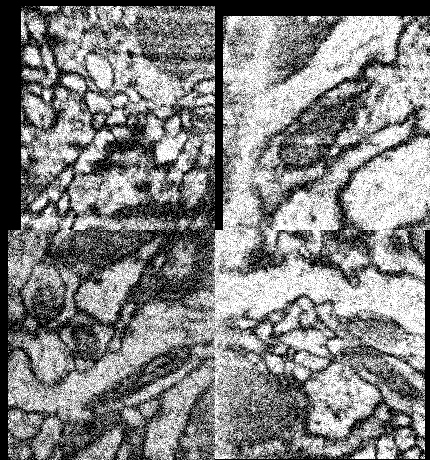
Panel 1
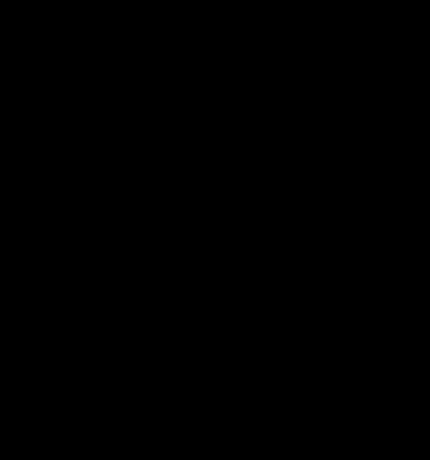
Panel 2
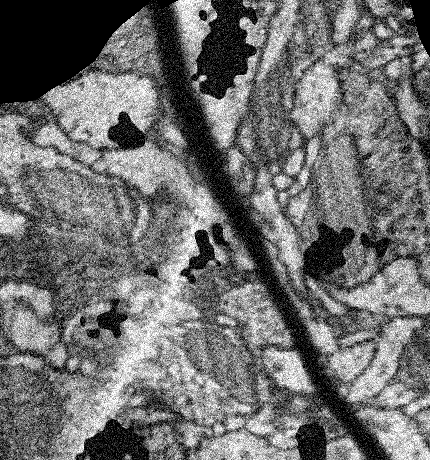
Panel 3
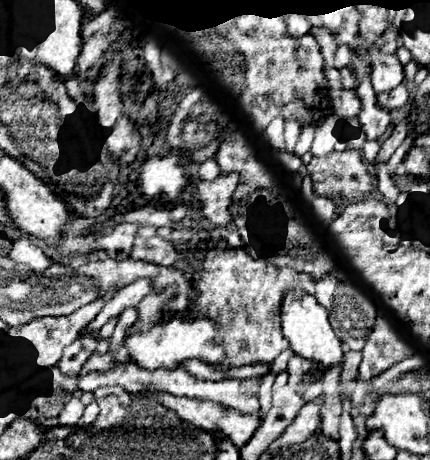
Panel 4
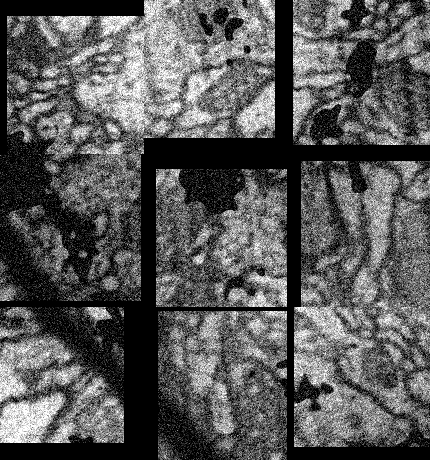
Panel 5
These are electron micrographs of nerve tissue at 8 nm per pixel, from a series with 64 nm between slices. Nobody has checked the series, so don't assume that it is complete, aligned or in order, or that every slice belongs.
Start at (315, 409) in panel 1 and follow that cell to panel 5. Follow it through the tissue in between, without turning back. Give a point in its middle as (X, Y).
(429, 389)

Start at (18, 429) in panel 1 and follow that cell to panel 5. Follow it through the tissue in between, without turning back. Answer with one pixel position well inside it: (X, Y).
(380, 28)

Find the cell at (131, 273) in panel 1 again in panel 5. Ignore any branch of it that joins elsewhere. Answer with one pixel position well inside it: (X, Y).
(256, 124)

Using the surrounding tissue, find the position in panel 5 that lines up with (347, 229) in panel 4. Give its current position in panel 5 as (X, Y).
(120, 111)

